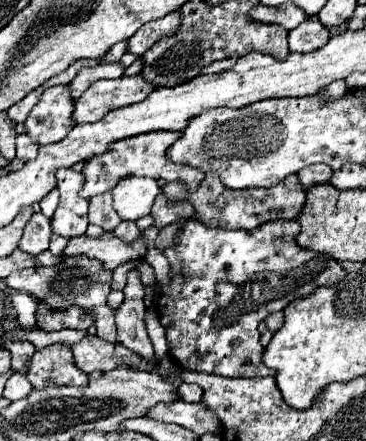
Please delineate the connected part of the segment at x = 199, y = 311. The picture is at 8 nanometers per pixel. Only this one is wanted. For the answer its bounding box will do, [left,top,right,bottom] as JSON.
[156,219,346,377]

